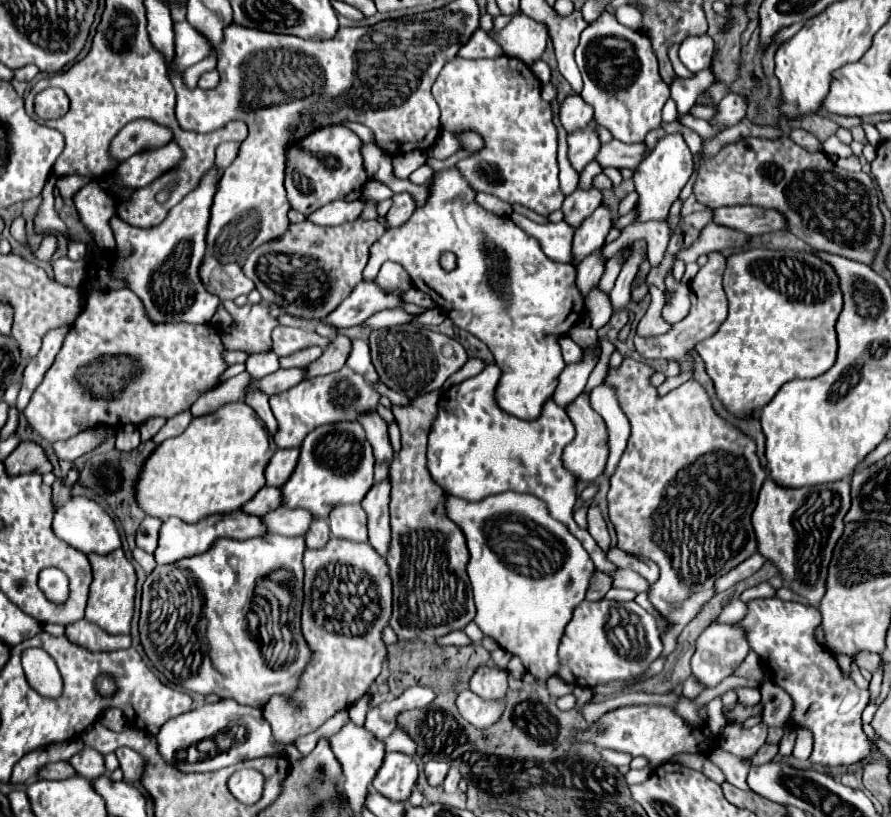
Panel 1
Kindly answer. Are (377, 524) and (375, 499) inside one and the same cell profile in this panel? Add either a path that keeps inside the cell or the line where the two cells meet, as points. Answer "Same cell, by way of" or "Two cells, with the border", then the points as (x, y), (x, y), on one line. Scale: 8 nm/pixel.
Same cell, by way of (374, 513)

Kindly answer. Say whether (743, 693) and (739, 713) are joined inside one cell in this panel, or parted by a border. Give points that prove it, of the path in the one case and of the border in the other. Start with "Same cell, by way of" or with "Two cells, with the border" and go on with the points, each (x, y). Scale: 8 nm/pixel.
Two cells, with the border (738, 702), (746, 707), (761, 704)

